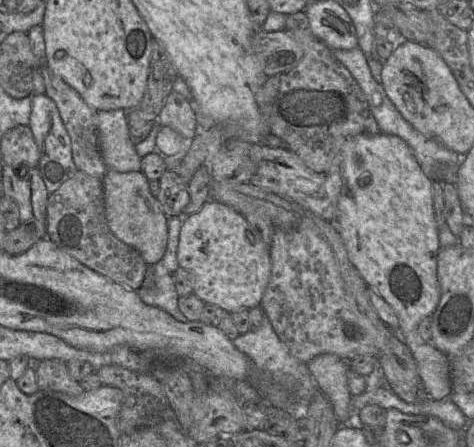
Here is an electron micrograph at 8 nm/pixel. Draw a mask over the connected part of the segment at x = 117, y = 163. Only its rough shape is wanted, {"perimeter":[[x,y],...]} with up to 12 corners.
{"perimeter":[[127,111],[97,115],[107,169],[141,171]]}

